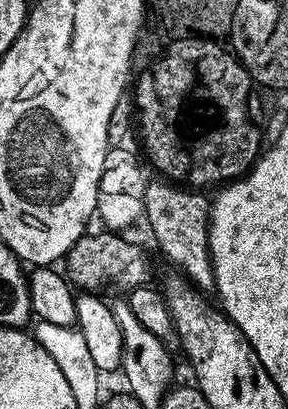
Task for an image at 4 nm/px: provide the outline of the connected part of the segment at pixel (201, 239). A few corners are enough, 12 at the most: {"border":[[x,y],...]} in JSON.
{"border":[[152,186],[145,223],[192,287],[215,291],[209,199]]}

